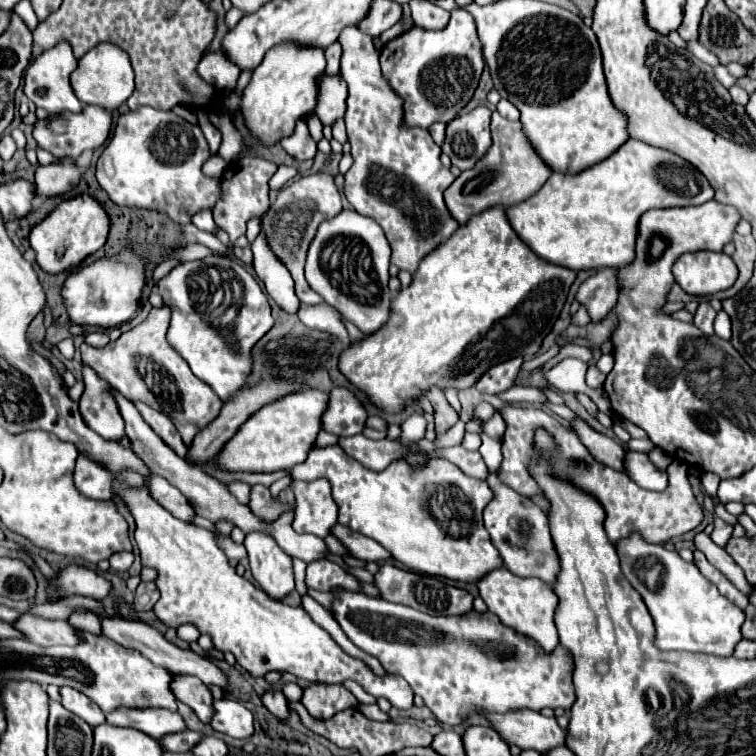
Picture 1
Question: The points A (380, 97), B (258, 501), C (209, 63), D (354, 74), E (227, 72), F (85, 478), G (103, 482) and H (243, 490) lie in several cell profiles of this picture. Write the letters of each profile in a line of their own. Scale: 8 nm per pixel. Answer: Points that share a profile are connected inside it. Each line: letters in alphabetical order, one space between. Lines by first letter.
A D
B
C E
F G
H

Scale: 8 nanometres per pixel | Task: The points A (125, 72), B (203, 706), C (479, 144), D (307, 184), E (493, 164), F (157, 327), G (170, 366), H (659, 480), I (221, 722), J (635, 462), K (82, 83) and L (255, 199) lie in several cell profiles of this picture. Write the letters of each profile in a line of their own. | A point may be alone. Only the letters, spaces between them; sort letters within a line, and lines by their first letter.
A K
B
C
D
E
F G
H J
I
L

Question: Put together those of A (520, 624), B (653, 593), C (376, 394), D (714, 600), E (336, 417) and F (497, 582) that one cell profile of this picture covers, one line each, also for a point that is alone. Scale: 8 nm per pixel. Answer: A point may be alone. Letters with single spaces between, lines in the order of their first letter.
A F
B D
C
E

